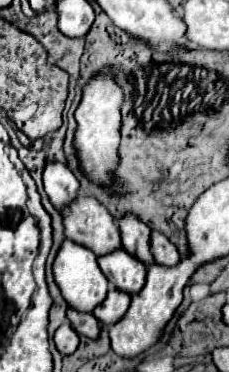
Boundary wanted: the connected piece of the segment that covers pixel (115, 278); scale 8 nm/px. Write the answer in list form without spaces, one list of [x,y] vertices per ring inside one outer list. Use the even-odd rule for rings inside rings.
[[[118,250],[112,254],[106,254],[98,258],[100,270],[110,282],[110,288],[126,292],[126,294],[138,294],[146,282],[146,266],[126,254],[126,250]]]

